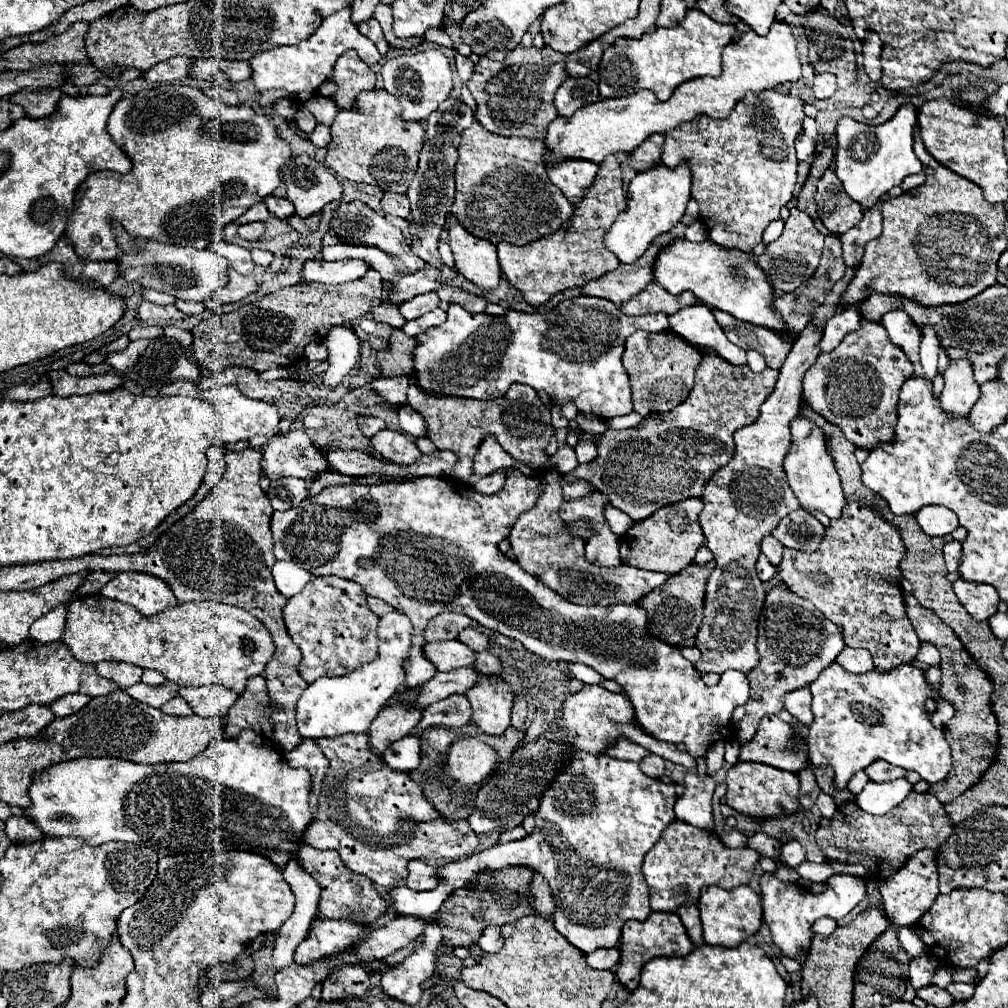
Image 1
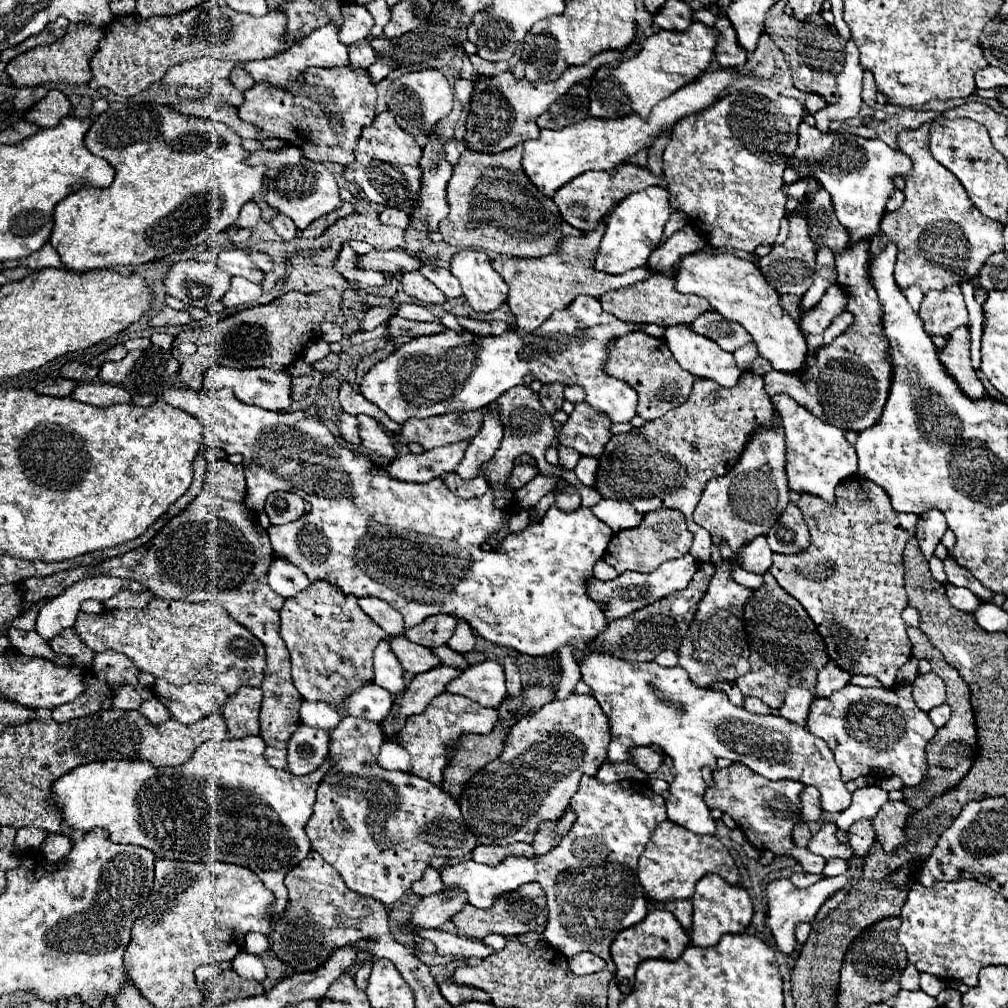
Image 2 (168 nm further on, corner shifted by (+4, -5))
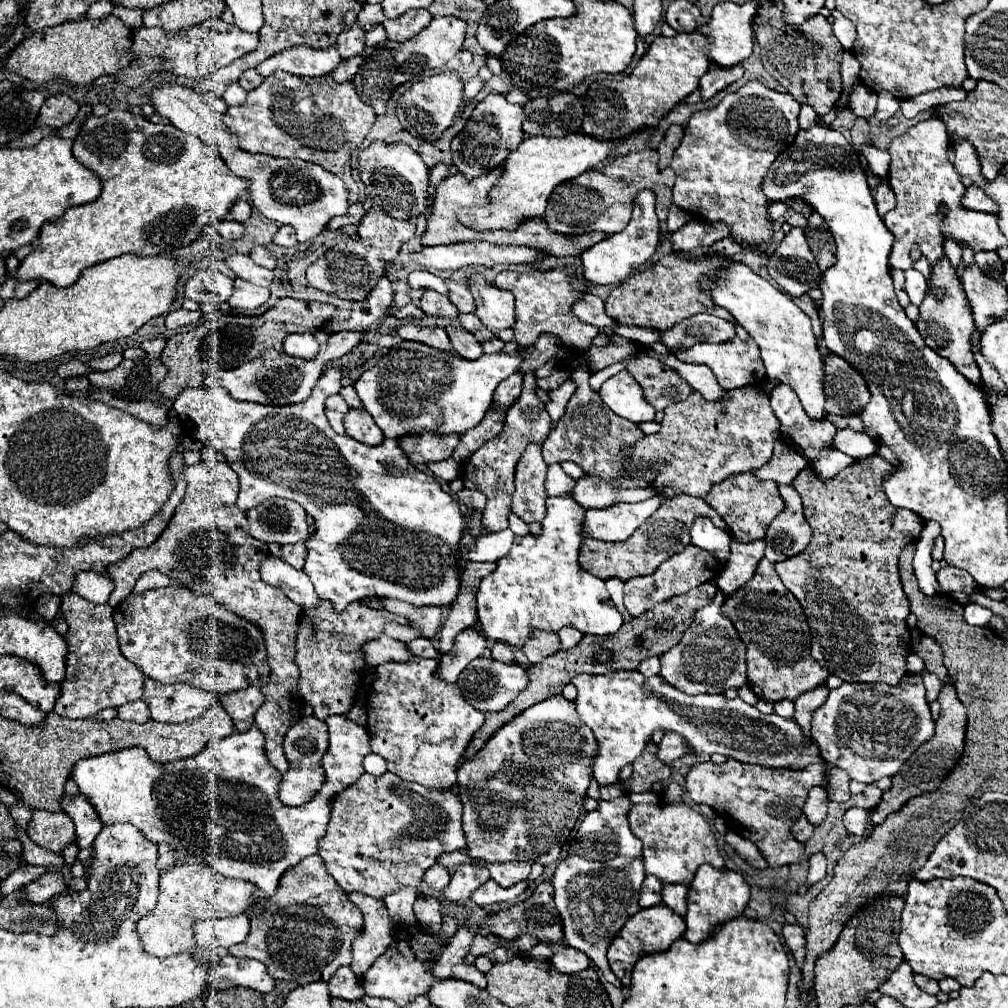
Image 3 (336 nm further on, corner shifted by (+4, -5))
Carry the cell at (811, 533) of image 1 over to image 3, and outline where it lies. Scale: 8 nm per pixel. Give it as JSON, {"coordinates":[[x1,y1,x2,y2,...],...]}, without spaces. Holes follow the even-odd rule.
{"coordinates":[[779,486,785,510,771,522,765,542,765,558,769,562,787,560,803,552,811,540,811,528,803,518,801,496,791,486]]}

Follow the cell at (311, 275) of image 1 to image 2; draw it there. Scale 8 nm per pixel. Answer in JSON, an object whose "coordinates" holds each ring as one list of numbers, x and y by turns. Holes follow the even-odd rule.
{"coordinates":[[371,250,369,254,361,256,361,266,381,272,415,272,421,268,421,258,407,254,405,250,385,250,377,252]]}

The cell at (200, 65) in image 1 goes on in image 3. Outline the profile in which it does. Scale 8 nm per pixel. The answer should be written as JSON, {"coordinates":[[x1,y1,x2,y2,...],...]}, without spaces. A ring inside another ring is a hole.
{"coordinates":[[229,84,225,94,223,94,223,100,229,104,229,106,241,106,247,98,247,92,239,86,239,84]]}

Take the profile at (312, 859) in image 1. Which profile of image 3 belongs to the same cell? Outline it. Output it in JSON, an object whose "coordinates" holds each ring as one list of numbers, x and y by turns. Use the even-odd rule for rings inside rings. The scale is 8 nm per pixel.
{"coordinates":[[315,854,283,874,277,888,277,896,273,898,273,908,267,908,265,914,261,914,261,918,251,920,249,936,245,938,245,942,231,946,229,954,239,958,255,958,263,962,269,974,279,980,293,980,297,984,327,982,337,972,337,968,349,966,353,938,361,934,361,926,363,926,361,910,357,910,357,906,349,902,347,892,341,890,337,882,333,882,333,876,327,874,323,858]]}

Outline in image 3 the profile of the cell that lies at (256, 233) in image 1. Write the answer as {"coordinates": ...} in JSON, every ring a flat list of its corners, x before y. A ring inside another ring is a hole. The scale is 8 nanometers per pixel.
{"coordinates":[[235,220,217,222,217,230,219,230,219,234,221,234,225,240,239,240,239,238,243,238,243,234,245,234,243,224,239,224,239,222,235,222]]}

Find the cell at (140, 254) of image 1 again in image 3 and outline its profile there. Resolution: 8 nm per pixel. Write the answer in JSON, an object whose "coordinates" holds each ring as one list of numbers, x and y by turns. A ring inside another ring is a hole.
{"coordinates":[[203,268,185,282,185,298,199,304,221,304,233,294,233,280,215,268]]}

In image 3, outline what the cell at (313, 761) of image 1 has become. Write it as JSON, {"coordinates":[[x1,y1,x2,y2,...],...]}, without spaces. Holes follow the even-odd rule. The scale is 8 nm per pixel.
{"coordinates":[[315,716,301,718,289,732,285,734,285,756,289,760,289,770,283,774,281,782,281,802,287,806,305,804,323,784,325,772,321,766,321,758,327,752,327,724]]}

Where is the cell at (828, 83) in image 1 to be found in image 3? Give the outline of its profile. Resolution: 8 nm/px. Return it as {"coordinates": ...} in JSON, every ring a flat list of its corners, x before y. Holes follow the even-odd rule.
{"coordinates":[[801,106,801,114,799,114,799,126,801,128,811,128,813,124,817,122,817,112,813,112,813,108,811,106]]}

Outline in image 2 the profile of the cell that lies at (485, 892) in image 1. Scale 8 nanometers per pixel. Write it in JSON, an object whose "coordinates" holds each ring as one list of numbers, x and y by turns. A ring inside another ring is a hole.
{"coordinates":[[525,884,521,886,521,890,513,892,513,894,505,894,505,898,499,898,495,902,493,908,489,910,479,910,471,904,467,904,467,908,463,908,459,914,455,914,451,918,453,926,457,930,461,930,461,934,469,936,469,938,485,938,489,934,501,934,501,936,517,936,523,932,543,932,547,926,547,908,545,908,547,900,545,900,545,892,539,884]]}

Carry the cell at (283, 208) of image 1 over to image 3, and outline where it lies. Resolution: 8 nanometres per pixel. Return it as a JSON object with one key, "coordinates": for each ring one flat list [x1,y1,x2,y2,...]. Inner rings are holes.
{"coordinates":[[281,226,277,230,277,234,273,236,273,242,279,244,279,246,295,246,297,244,297,238,295,238,295,230,291,226]]}

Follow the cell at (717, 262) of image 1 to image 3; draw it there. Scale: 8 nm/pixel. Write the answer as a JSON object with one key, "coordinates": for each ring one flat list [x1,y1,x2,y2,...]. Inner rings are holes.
{"coordinates":[[731,262,725,268,717,272,715,278,701,278,699,282,701,290,711,296,711,300,729,310,731,316,739,326,743,326,749,336,759,344,761,348,761,360,765,364,767,376,777,378,779,382,791,386,805,412,819,420,825,416,825,394,823,394,823,358,817,350,817,340,811,330,809,316,797,308,785,292,777,290,773,284,769,284,765,278,755,274,747,264,743,262]]}

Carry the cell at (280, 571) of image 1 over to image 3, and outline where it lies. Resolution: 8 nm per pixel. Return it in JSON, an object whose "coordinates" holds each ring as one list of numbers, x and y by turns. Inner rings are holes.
{"coordinates":[[265,558,261,564,261,578,269,586,279,588,289,600,303,608,315,608,319,604,319,596,315,594,309,576,305,576,303,570,297,570,291,564,283,562,281,558]]}

